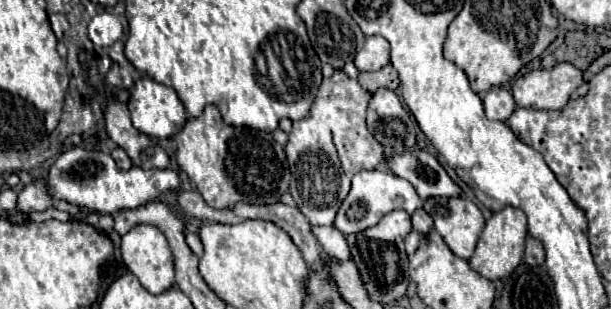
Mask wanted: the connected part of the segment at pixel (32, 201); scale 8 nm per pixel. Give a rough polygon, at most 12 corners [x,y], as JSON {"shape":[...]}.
{"shape":[[39,180],[25,186],[17,198],[17,212],[41,212],[51,206]]}

